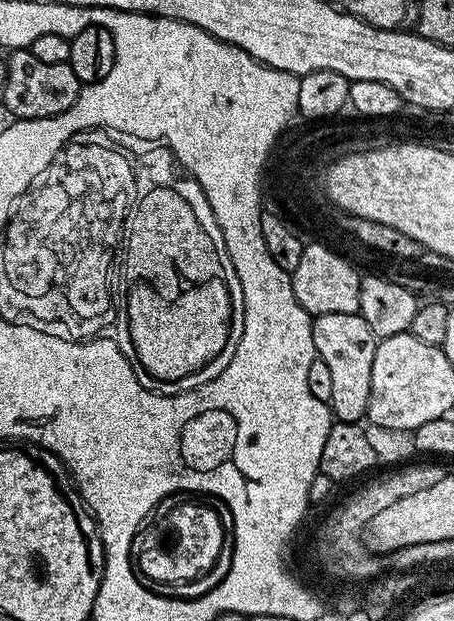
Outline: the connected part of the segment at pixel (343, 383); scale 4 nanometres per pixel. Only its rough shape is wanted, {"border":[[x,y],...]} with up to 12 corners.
{"border":[[361,314],[313,319],[339,422],[366,418],[379,339]]}

